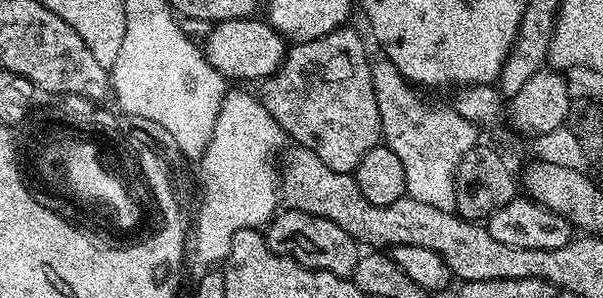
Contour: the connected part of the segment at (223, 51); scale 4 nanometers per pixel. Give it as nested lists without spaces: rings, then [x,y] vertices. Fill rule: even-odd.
[[[262,18],[248,20],[229,20],[213,25],[206,36],[204,51],[206,61],[227,81],[255,80],[261,81],[281,66],[288,51],[287,41],[281,34]],[[259,19],[259,20],[258,20]]]

